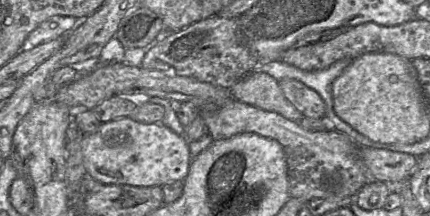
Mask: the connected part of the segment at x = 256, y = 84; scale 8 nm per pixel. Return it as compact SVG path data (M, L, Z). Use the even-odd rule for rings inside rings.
M258 69L240 79L230 90L232 97L237 101L279 113L283 117L296 122L304 117L286 99L279 82Z

